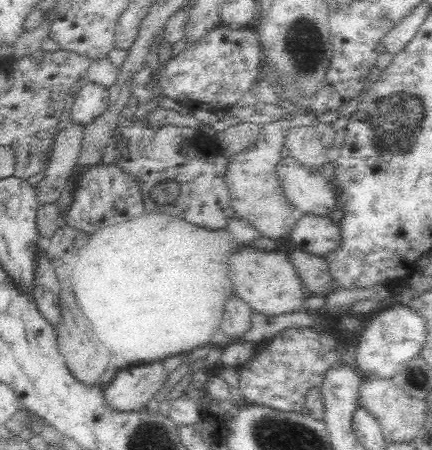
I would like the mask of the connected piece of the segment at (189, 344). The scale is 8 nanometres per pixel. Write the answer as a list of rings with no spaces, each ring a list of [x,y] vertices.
[[[145,211],[143,215],[135,217],[135,219],[111,225],[111,227],[97,229],[95,233],[89,234],[87,245],[79,253],[73,255],[73,257],[64,256],[55,262],[56,278],[61,284],[67,283],[69,290],[76,298],[76,305],[79,305],[80,311],[91,323],[94,334],[99,337],[99,340],[112,353],[112,356],[125,357],[132,365],[160,361],[173,363],[181,358],[182,355],[179,355],[179,353],[183,353],[183,351],[186,353],[197,347],[211,345],[214,337],[213,333],[220,329],[222,323],[221,313],[224,313],[225,299],[231,297],[231,291],[233,291],[231,281],[227,277],[227,257],[231,257],[231,253],[235,253],[235,249],[239,249],[239,245],[235,245],[235,241],[231,241],[229,237],[231,237],[231,233],[225,231],[225,229],[223,231],[201,229],[201,227],[195,227],[188,221],[177,219],[173,215]]]

